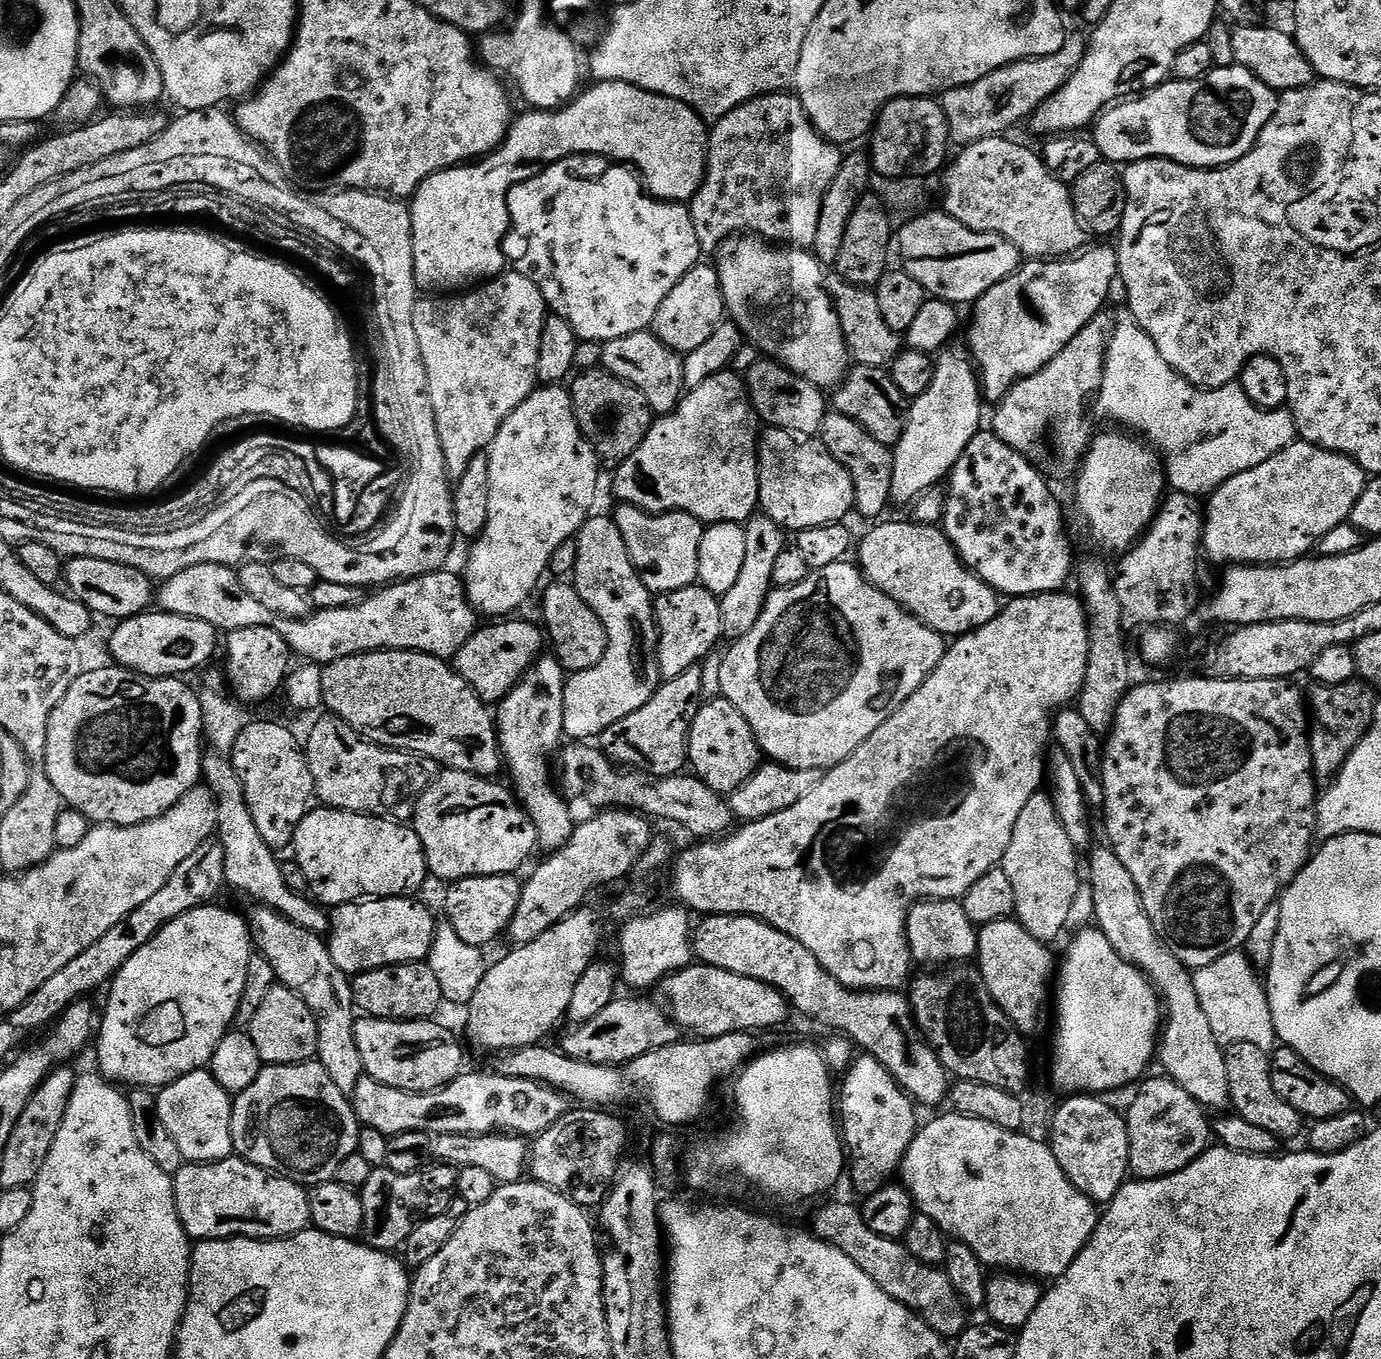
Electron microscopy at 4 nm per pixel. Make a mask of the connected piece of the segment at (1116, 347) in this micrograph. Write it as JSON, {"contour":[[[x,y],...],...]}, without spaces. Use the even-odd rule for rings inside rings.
{"contour":[[[1127,323],[1118,325],[1112,337],[1107,337],[1102,386],[1094,408],[1121,424],[1116,425],[1121,429],[1148,436],[1144,438],[1158,453],[1167,483],[1175,491],[1207,497],[1230,478],[1262,466],[1283,448],[1297,443],[1291,411],[1263,412],[1236,382],[1211,390],[1196,387],[1168,365],[1158,354],[1158,346],[1137,324]]]}

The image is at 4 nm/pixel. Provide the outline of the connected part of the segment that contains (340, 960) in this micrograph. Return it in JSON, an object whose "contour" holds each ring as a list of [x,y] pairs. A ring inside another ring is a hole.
{"contour":[[[389,896],[339,905],[331,913],[330,931],[326,936],[336,965],[355,978],[361,972],[427,961],[434,946],[438,922],[426,905],[415,904],[412,900],[415,899]]]}

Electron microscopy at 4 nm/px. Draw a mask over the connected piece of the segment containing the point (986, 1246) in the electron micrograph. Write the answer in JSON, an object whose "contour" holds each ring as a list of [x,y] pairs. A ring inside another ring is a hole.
{"contour":[[[949,1114],[932,1120],[916,1133],[898,1173],[912,1193],[919,1215],[930,1218],[945,1237],[959,1242],[989,1269],[1007,1270],[1037,1281],[1055,1282],[1070,1270],[1078,1254],[1096,1233],[1098,1208],[1066,1178],[1051,1147],[1032,1136],[1007,1132],[990,1122]]]}

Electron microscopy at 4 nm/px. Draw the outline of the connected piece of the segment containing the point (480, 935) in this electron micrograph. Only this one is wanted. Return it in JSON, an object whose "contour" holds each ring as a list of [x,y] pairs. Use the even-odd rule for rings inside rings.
{"contour":[[[471,876],[455,881],[444,900],[448,911],[447,923],[454,929],[462,942],[483,949],[484,944],[496,940],[509,931],[514,914],[520,905],[521,881],[511,876]]]}

